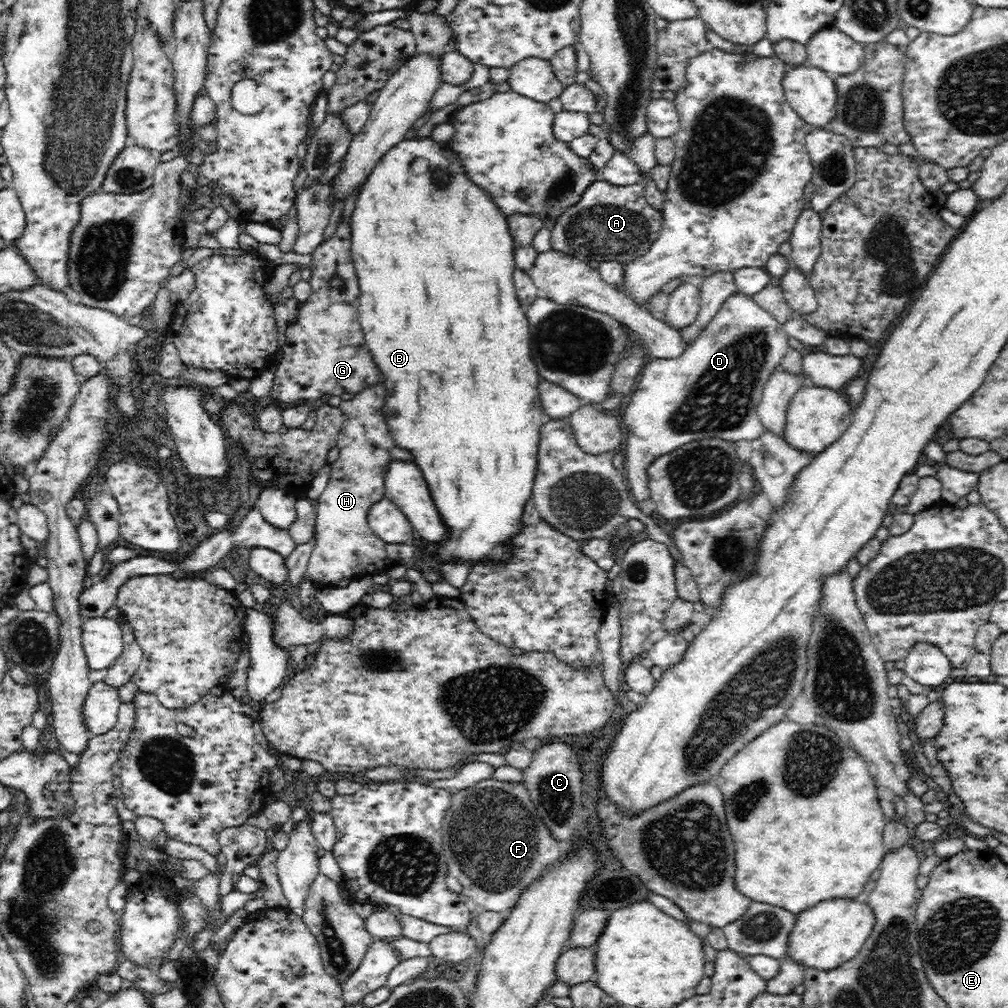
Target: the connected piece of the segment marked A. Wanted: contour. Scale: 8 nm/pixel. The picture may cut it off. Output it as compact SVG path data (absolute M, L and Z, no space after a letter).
M602 179L594 181L583 192L581 199L575 205L569 205L567 209L556 217L554 224L550 224L551 250L572 256L582 262L597 265L608 261L619 263L631 263L634 259L643 256L656 241L663 225L662 212L656 210L643 196L644 185L642 182L628 187L616 187Z

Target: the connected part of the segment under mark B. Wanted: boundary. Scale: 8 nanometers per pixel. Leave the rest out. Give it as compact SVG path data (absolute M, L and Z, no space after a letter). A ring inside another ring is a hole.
M432 138L405 139L390 148L381 157L373 168L356 198L355 208L349 220L351 228L351 256L355 268L359 289L359 308L357 309L358 320L363 330L365 341L372 353L379 372L384 373L383 386L387 389L387 399L383 412L386 413L386 421L394 433L395 440L400 448L406 449L414 455L414 463L419 465L427 480L428 488L431 489L436 507L440 515L446 521L450 529L448 544L435 545L436 552L433 554L440 558L440 564L444 561L454 563L476 564L481 558L500 558L505 556L505 547L502 542L508 541L513 534L519 533L524 526L521 525L521 516L529 498L532 498L533 484L537 471L537 448L540 440L540 427L549 421L550 416L542 408L537 389L540 386L536 363L531 355L531 328L527 313L520 304L513 272L516 268L515 250L516 243L510 235L506 215L500 211L499 205L492 200L492 195L480 186L476 186L462 166L462 161L456 158L449 144L434 142ZM414 160L426 160L426 172L414 174L412 162Z

